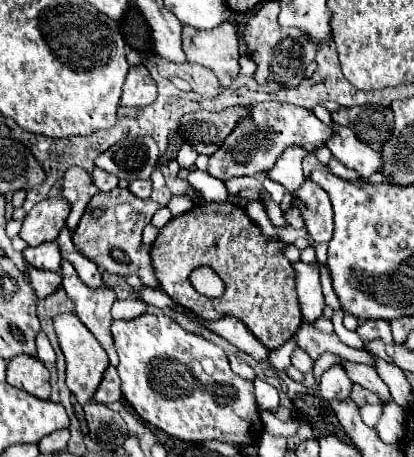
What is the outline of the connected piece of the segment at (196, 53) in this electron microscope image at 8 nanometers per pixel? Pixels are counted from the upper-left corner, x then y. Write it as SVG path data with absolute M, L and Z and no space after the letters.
M222 23L220 27L200 31L184 25L182 29L182 49L190 63L204 65L216 73L222 87L228 87L238 75L238 37L232 23Z

